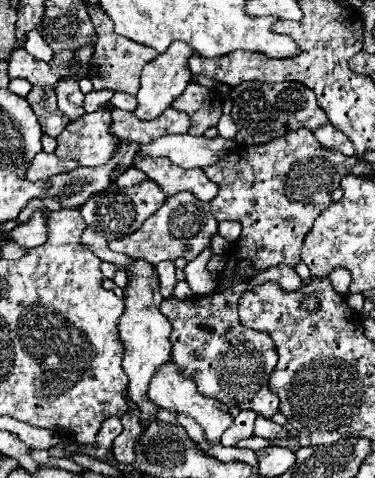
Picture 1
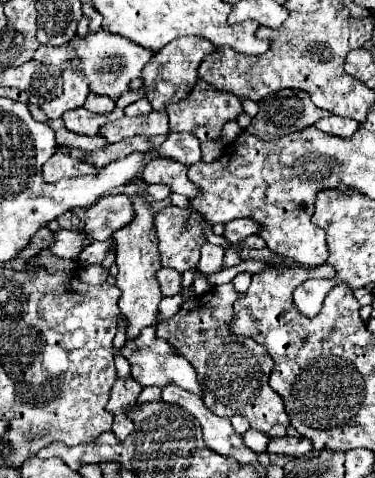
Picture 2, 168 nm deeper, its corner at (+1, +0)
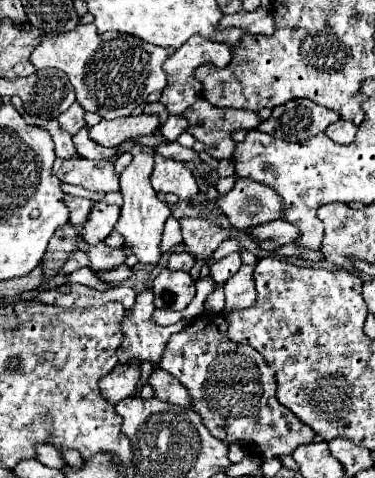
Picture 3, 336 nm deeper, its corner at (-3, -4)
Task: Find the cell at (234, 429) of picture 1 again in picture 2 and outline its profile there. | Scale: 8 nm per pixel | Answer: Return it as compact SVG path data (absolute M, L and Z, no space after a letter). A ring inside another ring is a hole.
M247 429L241 439L245 441L245 445L253 451L265 451L265 443L267 443L267 435L257 431L257 429Z

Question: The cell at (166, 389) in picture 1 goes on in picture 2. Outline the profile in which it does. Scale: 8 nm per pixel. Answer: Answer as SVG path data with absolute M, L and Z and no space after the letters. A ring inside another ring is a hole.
M155 327L143 331L143 335L139 337L139 341L135 341L135 345L139 345L139 353L127 353L127 349L123 349L121 353L131 363L131 375L133 375L133 379L137 379L141 383L141 387L155 385L155 387L163 389L165 385L177 385L191 393L201 393L201 385L197 381L193 365L185 357L179 357L179 353L173 345L159 339L155 335Z

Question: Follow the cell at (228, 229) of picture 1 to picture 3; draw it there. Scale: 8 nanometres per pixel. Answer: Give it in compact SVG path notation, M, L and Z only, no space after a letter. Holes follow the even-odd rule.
M279 219L279 221L271 221L271 225L263 225L263 227L257 225L255 229L251 229L251 237L257 241L271 239L279 245L289 245L299 237L299 229L295 225Z

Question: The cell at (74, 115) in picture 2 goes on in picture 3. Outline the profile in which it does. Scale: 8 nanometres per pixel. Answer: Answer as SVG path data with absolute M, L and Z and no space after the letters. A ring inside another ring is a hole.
M89 127L81 129L75 137L73 137L73 143L77 147L77 153L85 159L93 159L93 161L109 161L111 157L115 157L119 151L117 149L107 149L107 147L101 147L97 145L95 141L91 141L89 137Z

